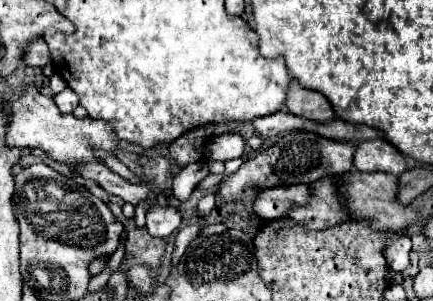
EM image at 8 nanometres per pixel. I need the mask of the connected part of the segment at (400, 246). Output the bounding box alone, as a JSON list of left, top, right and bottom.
[385,235,411,271]

